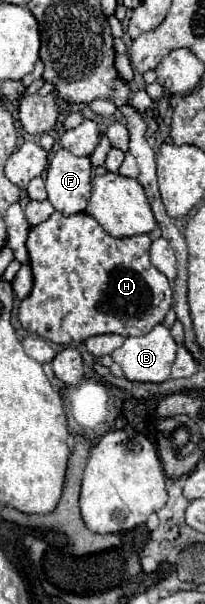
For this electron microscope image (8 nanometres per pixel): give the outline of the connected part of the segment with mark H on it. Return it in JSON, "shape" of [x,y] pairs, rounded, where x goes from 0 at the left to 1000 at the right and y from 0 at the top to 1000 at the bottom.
{"shape":[[[268,349],[220,369],[161,376],[132,392],[132,412],[161,449],[161,482],[102,498],[102,538],[132,548],[180,551],[229,565],[288,571],[395,568],[454,555],[502,551],[571,551],[600,558],[727,551],[746,538],[776,538],[805,528],[815,515],[844,505],[844,482],[824,462],[766,442],[737,439],[727,409],[727,389],[561,396],[522,389],[502,376],[415,353],[307,359]]]}

